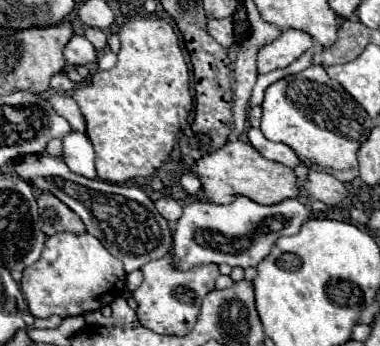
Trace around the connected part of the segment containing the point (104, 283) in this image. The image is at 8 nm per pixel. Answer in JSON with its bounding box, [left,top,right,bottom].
[21,233,125,319]

